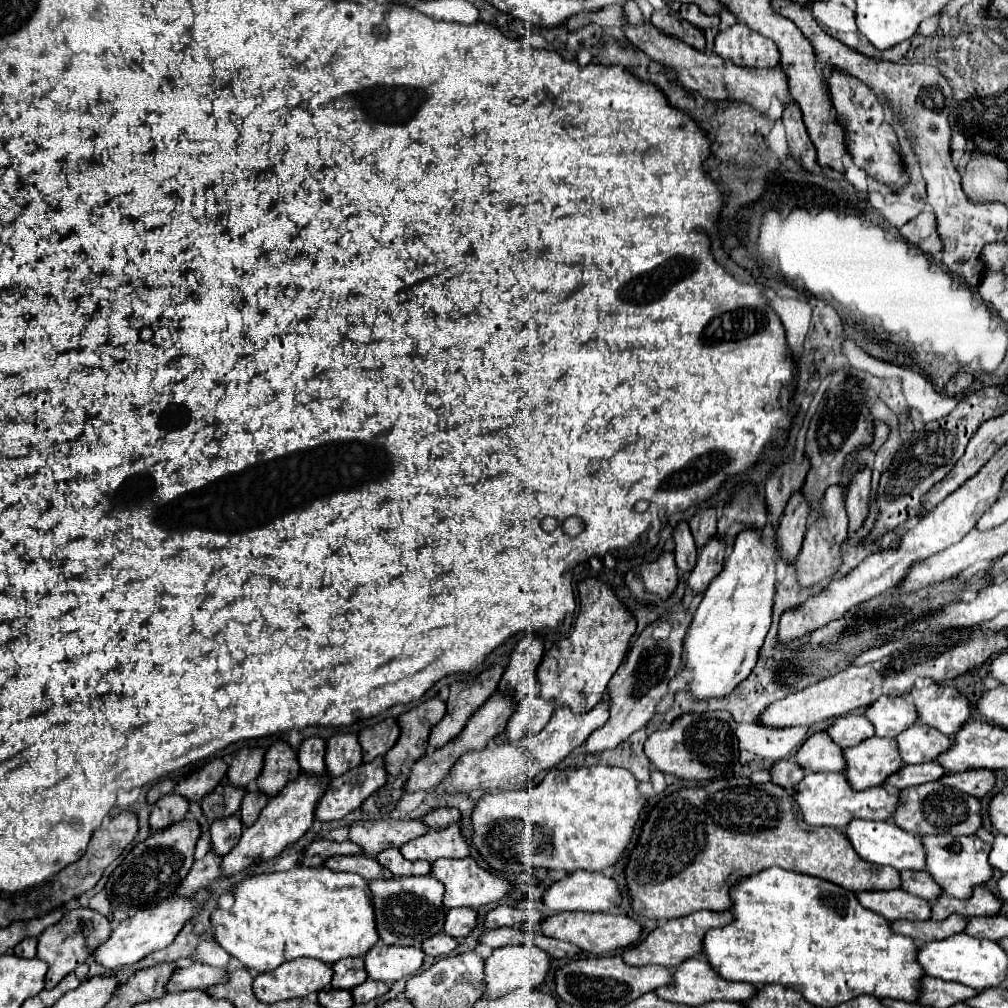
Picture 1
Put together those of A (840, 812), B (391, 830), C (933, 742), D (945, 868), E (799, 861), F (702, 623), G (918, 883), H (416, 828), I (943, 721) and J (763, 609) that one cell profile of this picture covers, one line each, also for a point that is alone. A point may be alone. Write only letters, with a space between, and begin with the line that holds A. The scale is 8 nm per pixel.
A
B H
C
D
E
F J
G
I

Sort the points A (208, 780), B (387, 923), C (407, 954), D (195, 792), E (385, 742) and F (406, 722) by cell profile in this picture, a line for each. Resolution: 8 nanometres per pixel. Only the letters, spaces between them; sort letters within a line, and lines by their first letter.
A D
B
C
E
F

